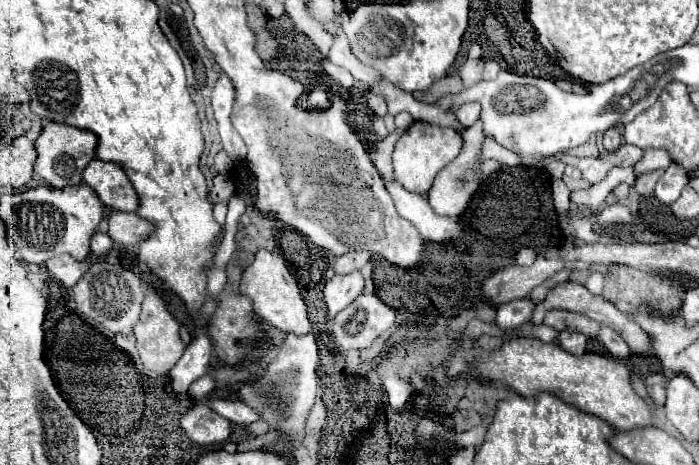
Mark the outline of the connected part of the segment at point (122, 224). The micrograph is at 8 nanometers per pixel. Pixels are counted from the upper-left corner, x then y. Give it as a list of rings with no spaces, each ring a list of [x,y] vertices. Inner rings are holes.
[[[111,211],[109,215],[109,235],[117,245],[129,247],[139,245],[155,231],[155,225],[143,219],[139,213]]]

